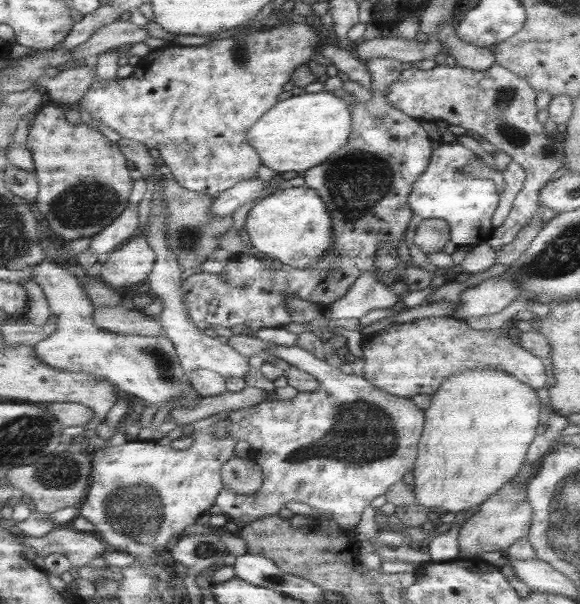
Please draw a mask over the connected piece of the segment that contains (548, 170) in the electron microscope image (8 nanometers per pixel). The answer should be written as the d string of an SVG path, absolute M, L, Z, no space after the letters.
M445 64L437 65L430 70L412 67L402 70L400 79L397 79L397 82L393 83L387 91L387 100L408 117L416 118L419 121L446 121L450 126L455 125L466 131L474 131L482 139L497 147L498 150L508 154L514 163L518 163L524 169L527 178L524 180L522 189L516 195L510 214L506 216L505 222L500 227L493 228L487 241L487 244L495 250L508 245L516 237L520 228L526 226L533 217L541 213L537 200L538 192L542 190L547 181L550 181L553 173L564 168L563 136L559 134L549 135L544 131L544 125L538 122L536 95L537 93L528 85L526 79L520 79L518 75L514 75L498 64L494 64L484 71L474 71L458 66L451 67Z

